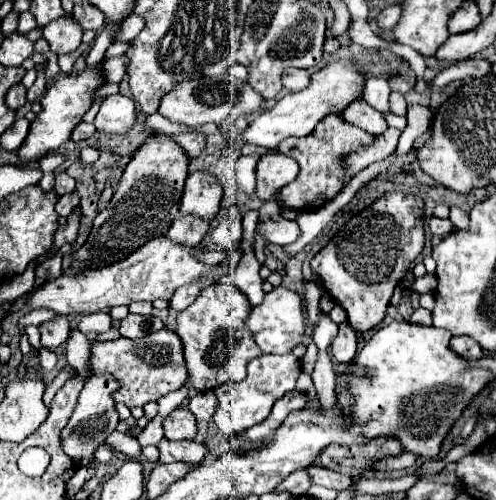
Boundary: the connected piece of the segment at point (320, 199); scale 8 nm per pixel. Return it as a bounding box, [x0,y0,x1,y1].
[279,115,373,211]

